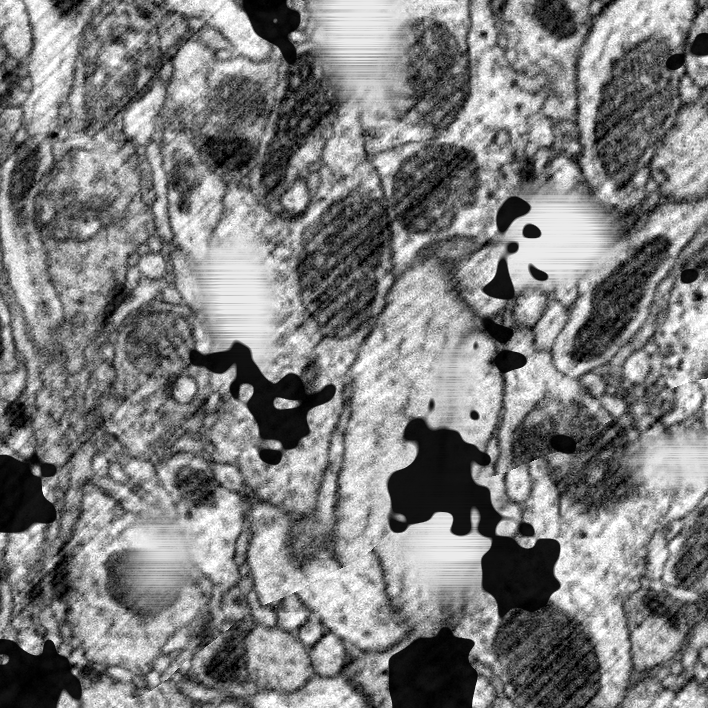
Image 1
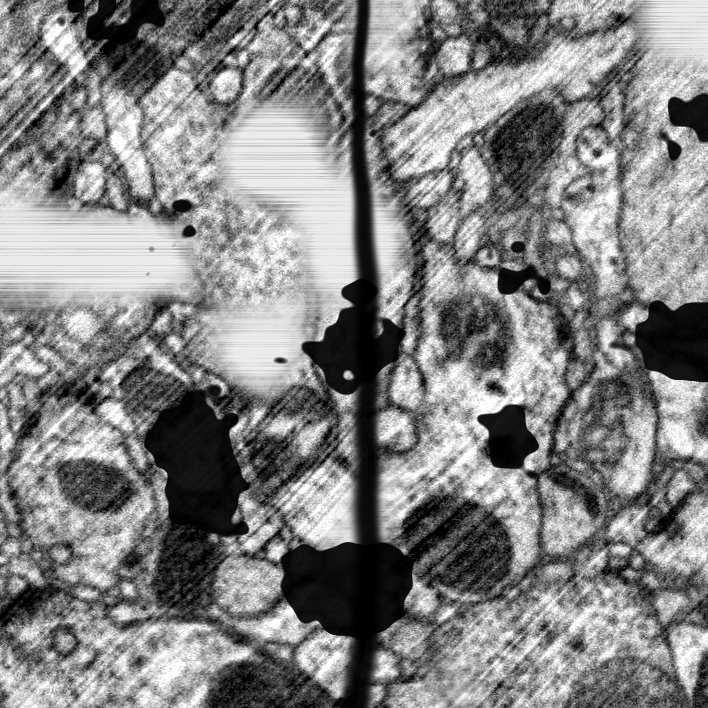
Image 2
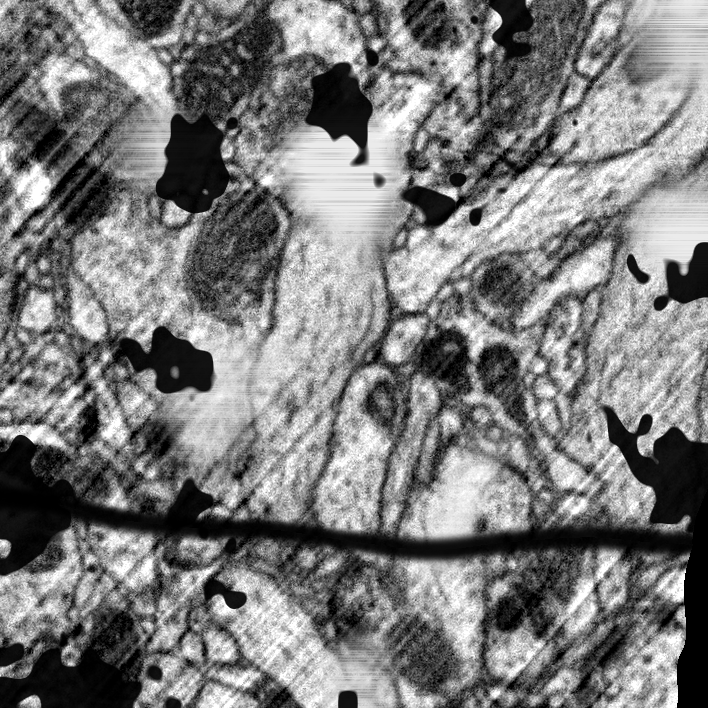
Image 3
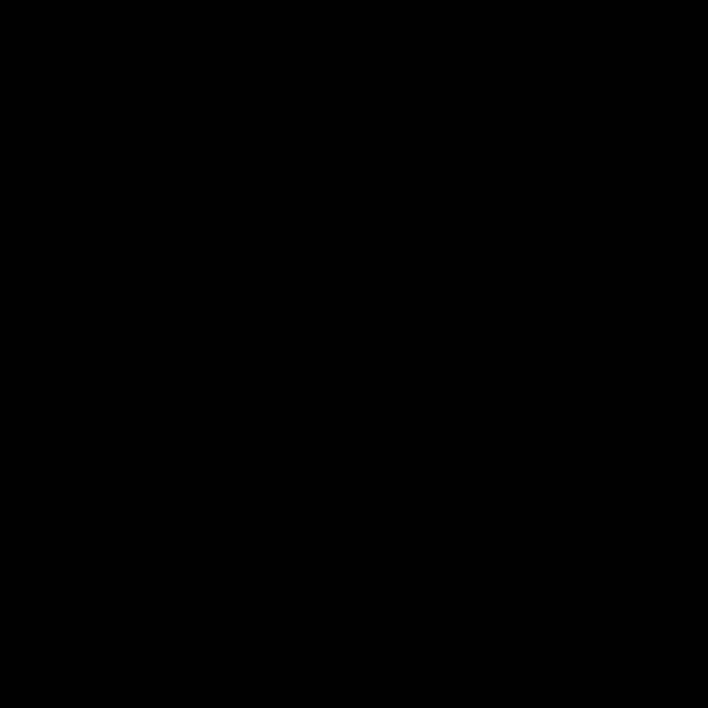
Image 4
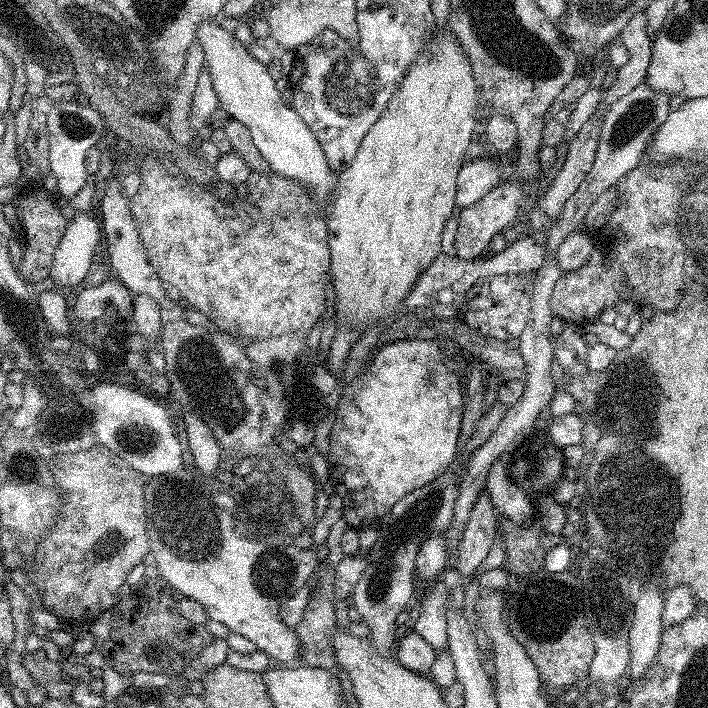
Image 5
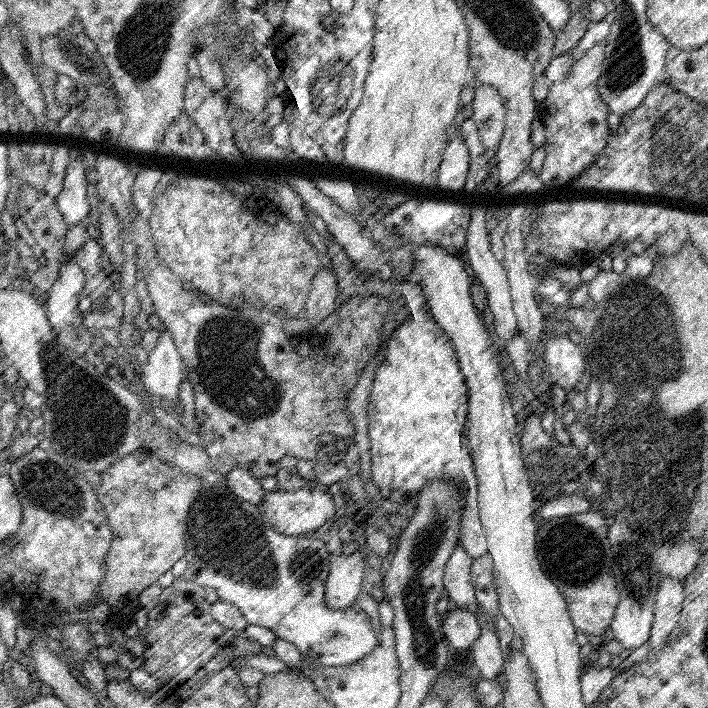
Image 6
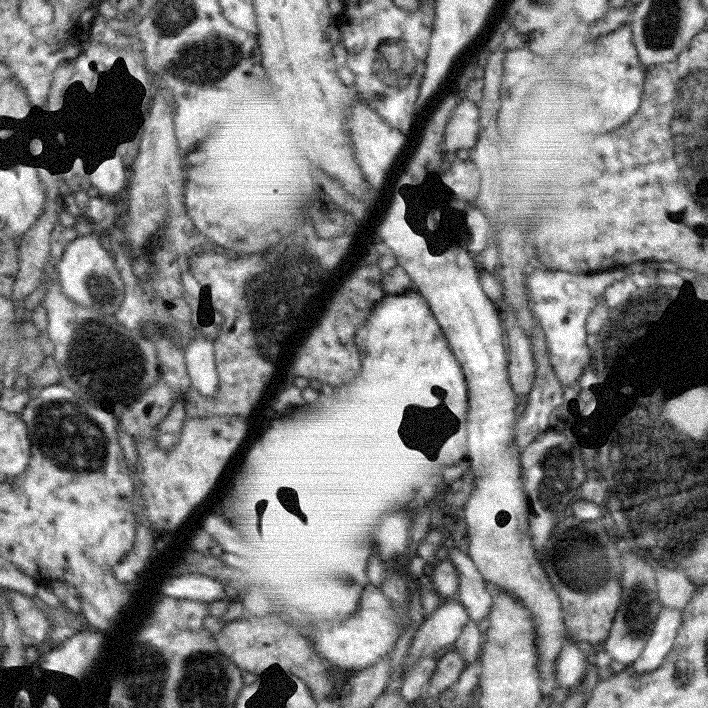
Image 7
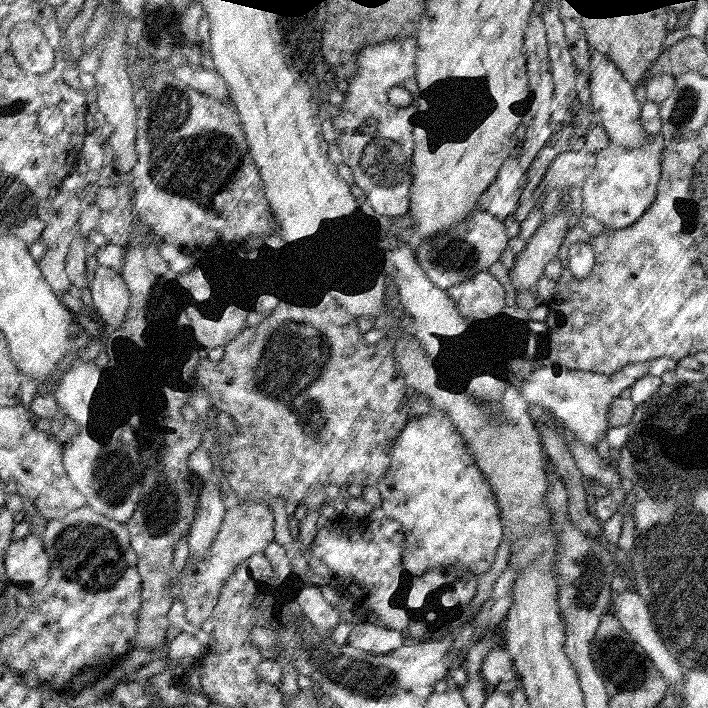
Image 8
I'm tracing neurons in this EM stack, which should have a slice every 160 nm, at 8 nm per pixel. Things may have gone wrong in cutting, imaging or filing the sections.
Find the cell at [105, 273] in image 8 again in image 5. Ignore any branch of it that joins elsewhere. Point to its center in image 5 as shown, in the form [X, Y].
[75, 128]

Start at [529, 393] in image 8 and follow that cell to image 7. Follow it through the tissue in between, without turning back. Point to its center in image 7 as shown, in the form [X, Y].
[563, 300]

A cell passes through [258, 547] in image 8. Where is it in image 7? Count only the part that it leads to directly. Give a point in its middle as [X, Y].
[180, 486]

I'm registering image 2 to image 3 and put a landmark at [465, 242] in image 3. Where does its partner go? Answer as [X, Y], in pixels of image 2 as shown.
[479, 103]

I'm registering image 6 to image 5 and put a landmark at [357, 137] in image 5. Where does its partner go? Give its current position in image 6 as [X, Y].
[344, 127]

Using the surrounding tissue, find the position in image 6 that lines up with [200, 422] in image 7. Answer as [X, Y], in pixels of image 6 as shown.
[181, 472]

